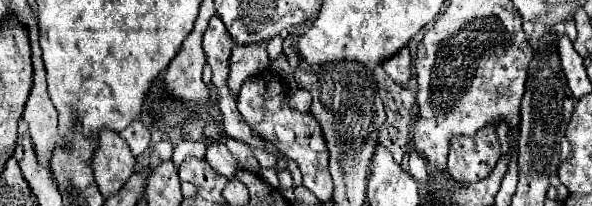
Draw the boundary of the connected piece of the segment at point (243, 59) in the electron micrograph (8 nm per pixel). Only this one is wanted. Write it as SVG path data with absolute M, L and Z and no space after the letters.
M266 43L260 45L250 45L250 47L232 47L232 57L230 57L230 73L228 73L228 87L232 95L238 95L244 81L260 73L268 67L268 53L266 53Z

